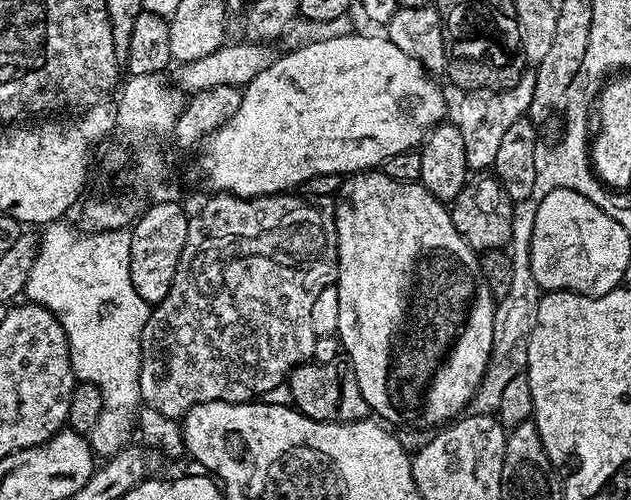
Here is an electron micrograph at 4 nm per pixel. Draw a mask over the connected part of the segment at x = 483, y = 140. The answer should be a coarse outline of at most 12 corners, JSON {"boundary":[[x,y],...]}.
{"boundary":[[535,76],[467,90],[451,118],[470,171],[492,167],[507,128],[528,115]]}

